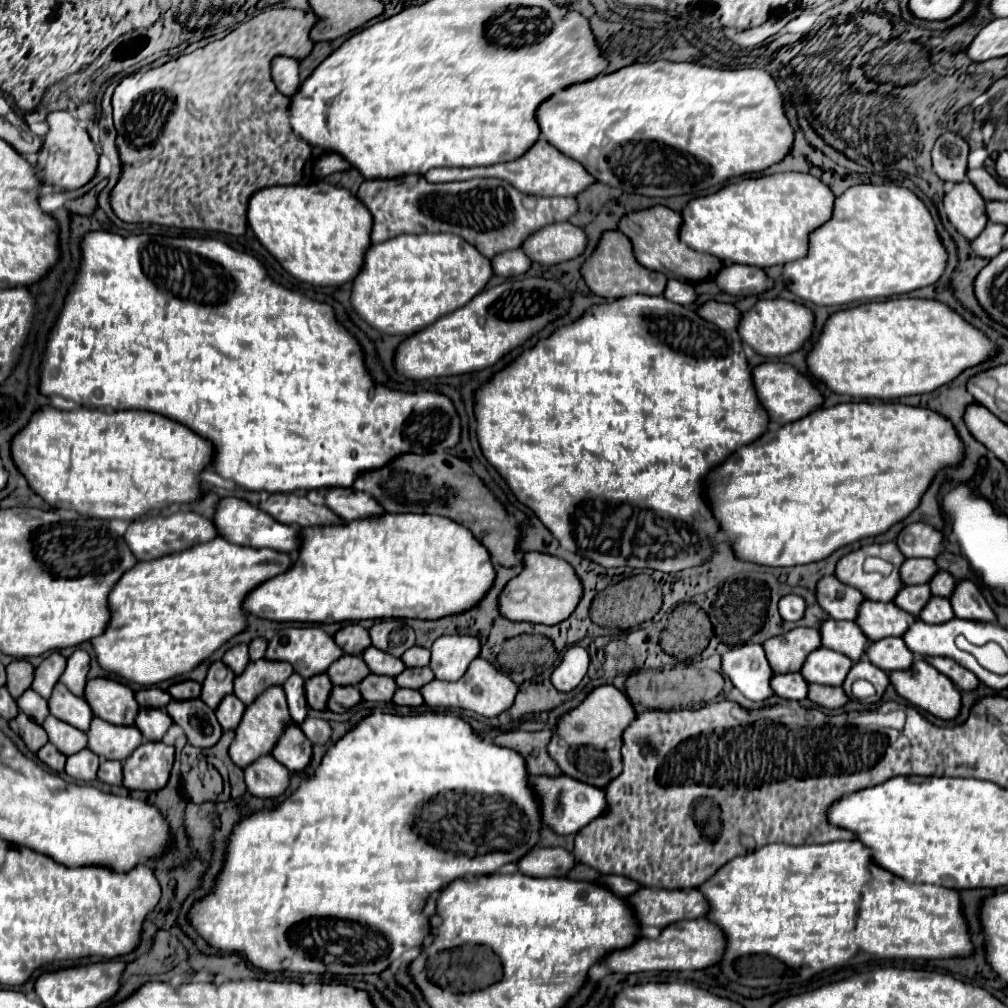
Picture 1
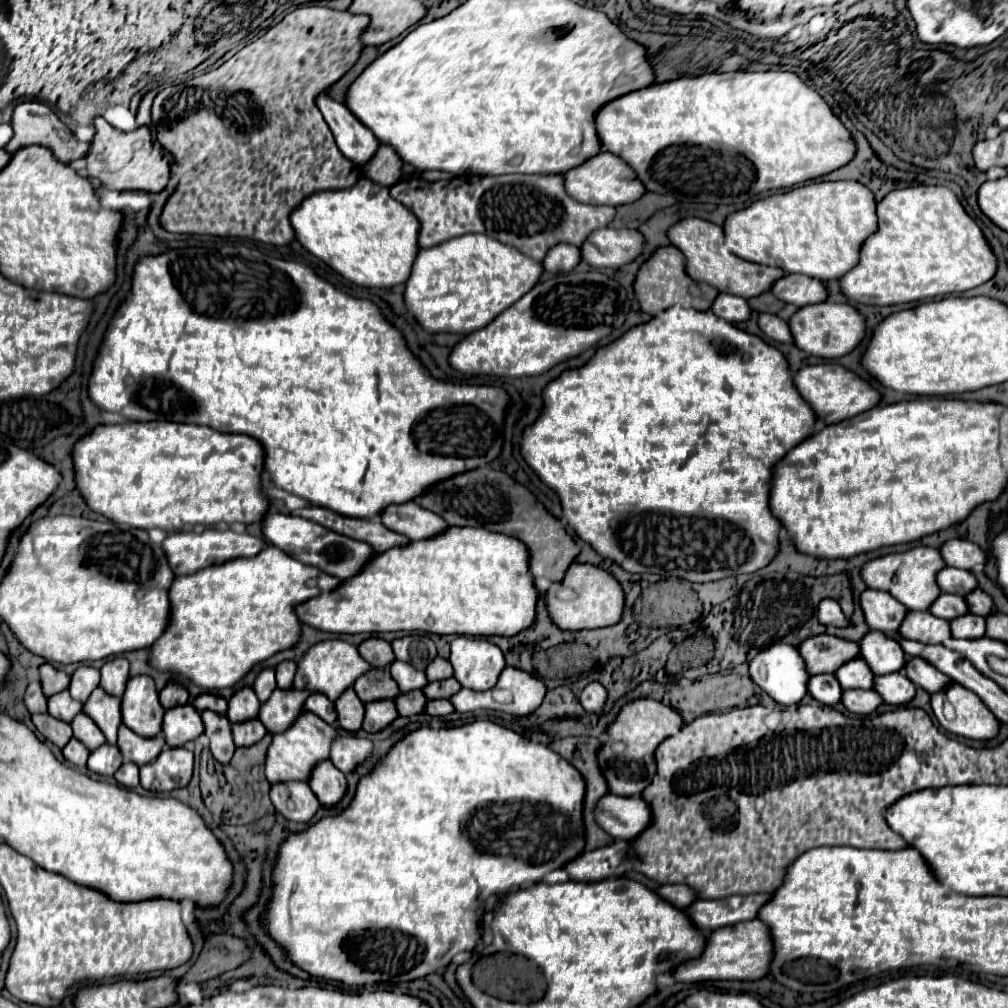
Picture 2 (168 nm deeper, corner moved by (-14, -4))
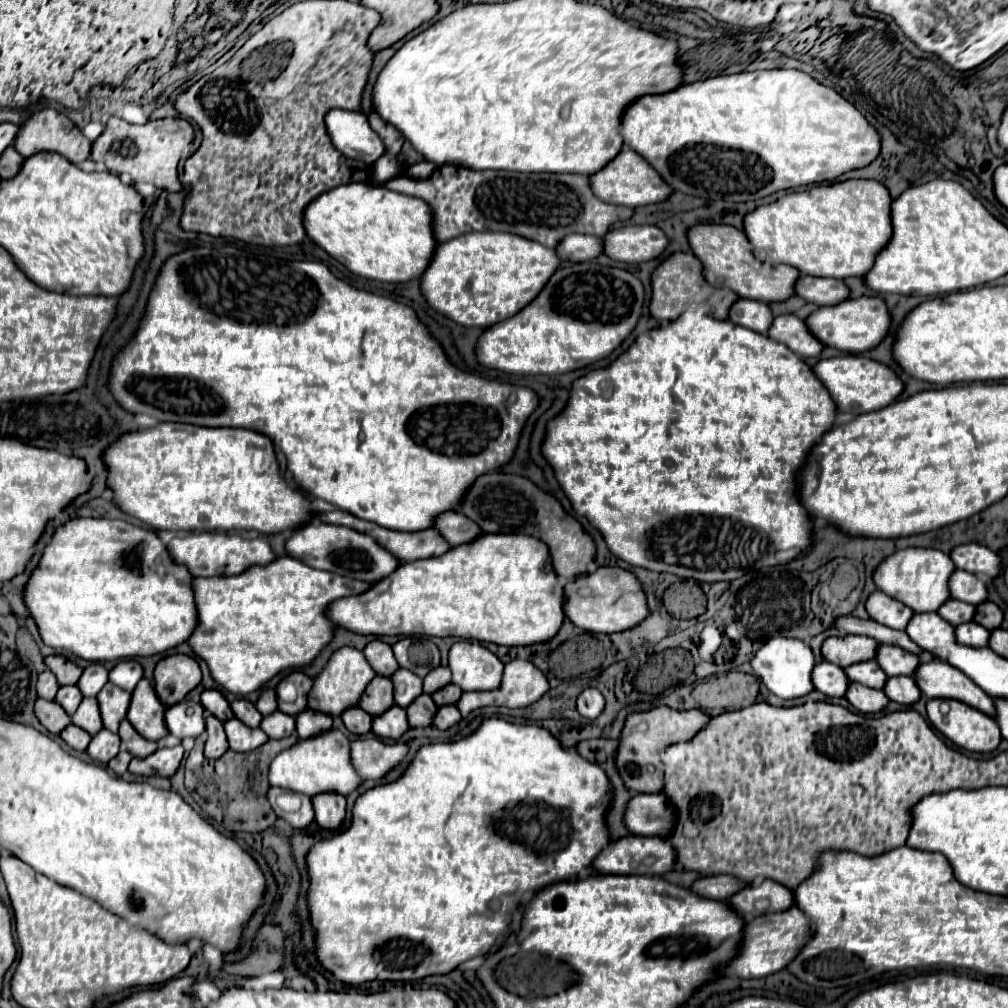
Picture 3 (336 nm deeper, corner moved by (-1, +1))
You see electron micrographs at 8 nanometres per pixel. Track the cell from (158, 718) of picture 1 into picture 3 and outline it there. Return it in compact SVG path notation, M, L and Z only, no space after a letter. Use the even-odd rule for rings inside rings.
M181 700L169 706L165 712L165 726L177 738L189 738L189 736L197 738L205 730L203 708L193 706L193 714L187 714L187 708L189 708L189 702Z

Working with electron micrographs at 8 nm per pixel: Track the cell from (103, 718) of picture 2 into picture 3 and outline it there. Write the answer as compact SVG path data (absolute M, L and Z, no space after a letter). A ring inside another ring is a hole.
M109 682L101 688L101 692L97 694L97 702L99 702L99 712L101 712L101 720L103 720L103 728L117 732L119 722L125 718L125 710L129 708L129 692L111 686Z

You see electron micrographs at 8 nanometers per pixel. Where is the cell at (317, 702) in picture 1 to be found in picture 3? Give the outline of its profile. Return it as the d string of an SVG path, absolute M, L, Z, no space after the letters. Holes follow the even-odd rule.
M351 706L345 708L341 714L341 720L345 724L345 728L353 734L367 734L369 732L369 714L365 714L365 710L361 710L359 706Z

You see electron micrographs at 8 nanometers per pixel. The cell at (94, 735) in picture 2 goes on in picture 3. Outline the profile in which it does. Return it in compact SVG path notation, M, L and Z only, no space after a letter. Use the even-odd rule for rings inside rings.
M85 698L77 712L71 716L71 722L79 728L83 728L87 734L97 734L103 726L101 726L101 714L97 710L97 700L95 698Z

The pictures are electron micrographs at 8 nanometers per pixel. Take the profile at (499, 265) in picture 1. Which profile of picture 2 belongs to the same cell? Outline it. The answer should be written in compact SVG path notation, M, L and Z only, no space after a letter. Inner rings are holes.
M560 243L548 251L548 255L544 259L544 267L546 267L546 271L552 271L552 273L568 273L580 261L582 261L582 253L580 253L578 245Z

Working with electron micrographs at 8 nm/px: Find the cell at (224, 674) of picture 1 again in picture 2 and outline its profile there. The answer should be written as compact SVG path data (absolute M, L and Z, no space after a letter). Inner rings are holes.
M244 687L234 693L234 697L228 703L228 719L232 723L244 723L250 719L258 719L258 707L262 703L258 701L256 693L250 687Z

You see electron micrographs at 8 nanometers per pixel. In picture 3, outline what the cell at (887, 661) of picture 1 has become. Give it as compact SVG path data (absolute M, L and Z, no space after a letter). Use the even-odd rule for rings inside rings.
M921 662L915 670L915 682L927 698L953 698L993 716L991 698L971 678L965 678L961 670L947 662Z

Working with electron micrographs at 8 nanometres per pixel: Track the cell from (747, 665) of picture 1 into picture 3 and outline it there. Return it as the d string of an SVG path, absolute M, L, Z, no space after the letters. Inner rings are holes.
M771 638L757 650L757 654L753 656L753 660L749 664L751 664L755 676L767 686L767 690L783 700L793 700L793 698L805 696L807 692L813 690L811 670L815 666L815 656L813 656L813 650L801 640Z

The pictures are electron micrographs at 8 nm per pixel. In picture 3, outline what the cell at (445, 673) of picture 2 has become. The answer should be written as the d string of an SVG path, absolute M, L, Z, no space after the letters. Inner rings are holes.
M437 666L423 678L423 692L431 694L431 690L445 686L445 682L451 682L451 674L445 666Z

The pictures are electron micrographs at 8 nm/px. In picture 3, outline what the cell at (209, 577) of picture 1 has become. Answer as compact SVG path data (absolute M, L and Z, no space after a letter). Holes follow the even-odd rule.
M281 556L281 558L275 558L273 562L265 564L265 566L249 566L245 572L241 574L235 574L235 576L211 576L211 578L193 578L191 582L193 586L193 594L195 594L195 608L197 608L197 628L195 632L187 638L187 644L191 646L193 654L197 658L201 658L207 668L209 668L209 674L211 678L215 680L215 684L223 686L225 690L237 694L237 696L245 696L253 690L261 690L261 686L265 686L273 676L285 672L285 670L297 670L305 664L309 664L317 652L331 640L331 634L333 634L333 628L335 624L331 624L325 616L323 616L323 610L329 602L341 598L341 596L349 596L349 594L361 594L361 590L367 590L369 584L361 582L361 580L353 580L353 578L345 578L345 576L337 576L337 574L329 574L329 572L323 572L323 570L313 570L309 566L305 566L303 562L297 562L295 558L289 558L289 556Z

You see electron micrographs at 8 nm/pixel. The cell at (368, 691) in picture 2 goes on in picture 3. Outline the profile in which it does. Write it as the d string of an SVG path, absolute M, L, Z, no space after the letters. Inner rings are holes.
M377 674L367 684L365 692L361 694L359 706L367 714L381 714L381 710L387 710L389 706L393 706L393 686L391 686L391 680Z

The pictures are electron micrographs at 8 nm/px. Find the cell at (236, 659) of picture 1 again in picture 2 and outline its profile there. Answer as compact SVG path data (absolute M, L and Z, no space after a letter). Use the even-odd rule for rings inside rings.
M264 669L264 671L258 675L256 683L254 683L254 691L256 691L258 699L260 699L262 703L266 703L266 699L270 699L270 695L272 695L274 687L276 687L274 671L272 671L272 669Z

